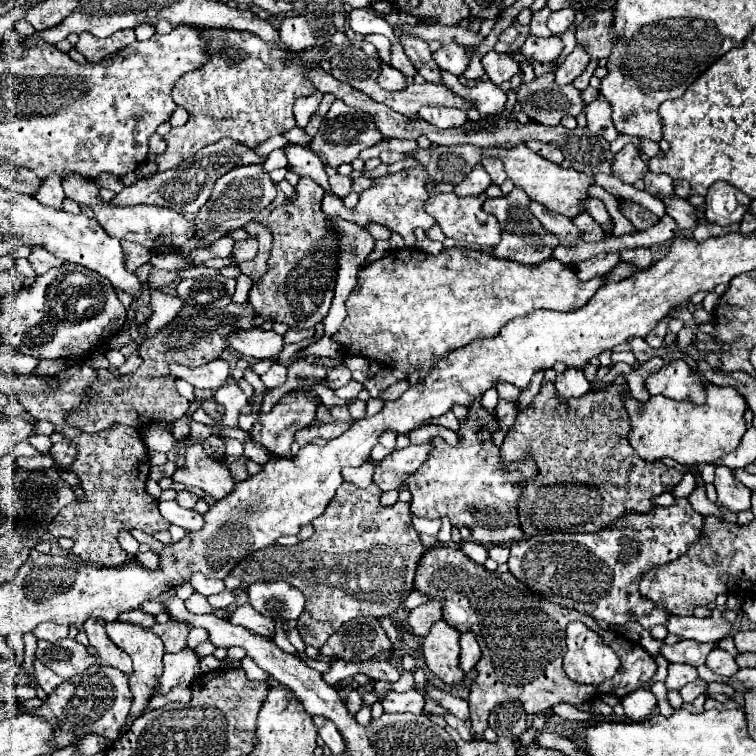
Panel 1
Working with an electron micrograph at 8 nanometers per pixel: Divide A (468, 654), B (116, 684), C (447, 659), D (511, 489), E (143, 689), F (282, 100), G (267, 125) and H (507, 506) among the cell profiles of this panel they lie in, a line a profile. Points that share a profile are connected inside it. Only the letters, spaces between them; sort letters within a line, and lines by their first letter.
A
B
C
D H
E
F G

